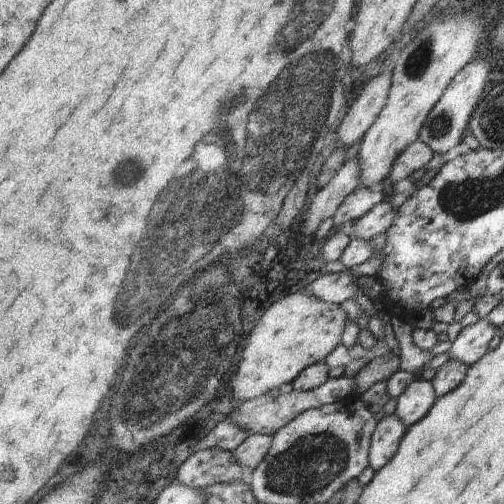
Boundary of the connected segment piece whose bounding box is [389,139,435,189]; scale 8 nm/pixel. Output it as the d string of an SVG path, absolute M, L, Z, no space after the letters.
M421 139L411 144L401 156L391 170L390 178L393 179L392 187L397 189L405 186L405 178L409 178L413 172L422 172L422 169L433 160L434 149L425 144Z

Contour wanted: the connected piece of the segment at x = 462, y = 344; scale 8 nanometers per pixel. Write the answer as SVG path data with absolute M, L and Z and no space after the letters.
M486 318L479 319L475 324L460 331L452 342L448 354L451 359L459 360L471 367L489 352L489 342L496 334L501 336L497 326L491 324Z

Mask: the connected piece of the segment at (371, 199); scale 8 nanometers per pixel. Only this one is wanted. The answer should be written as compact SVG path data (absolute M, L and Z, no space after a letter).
M384 186L374 188L362 188L352 192L343 201L343 204L339 207L339 210L335 213L332 218L333 225L335 227L344 226L345 224L353 224L360 218L363 218L365 214L369 214L375 206L383 202L383 191Z

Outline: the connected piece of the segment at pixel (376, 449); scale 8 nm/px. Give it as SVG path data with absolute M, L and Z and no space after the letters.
M394 412L378 422L370 446L370 466L376 471L391 462L407 432L407 424Z

